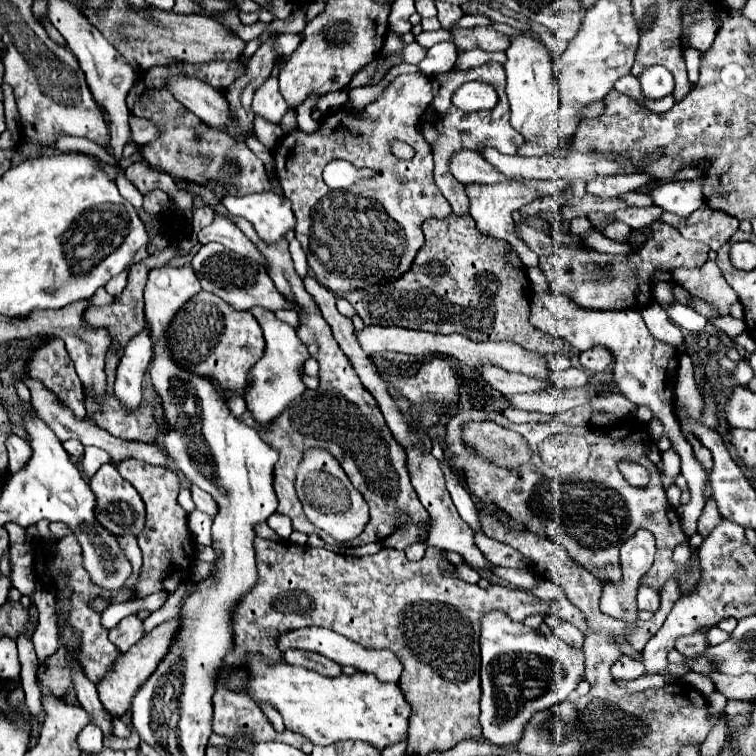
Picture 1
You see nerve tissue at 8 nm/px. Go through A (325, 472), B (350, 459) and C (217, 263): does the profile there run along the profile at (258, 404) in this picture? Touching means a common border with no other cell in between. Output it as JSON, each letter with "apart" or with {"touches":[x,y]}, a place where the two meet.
{"A":"apart","B":{"touches":[277,414]},"C":{"touches":[262,308]}}

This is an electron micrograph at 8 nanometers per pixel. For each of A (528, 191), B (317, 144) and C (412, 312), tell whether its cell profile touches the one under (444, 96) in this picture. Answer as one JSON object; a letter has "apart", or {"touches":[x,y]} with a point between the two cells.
{"A":{"touches":[467,197]},"B":{"touches":[435,182]},"C":{"touches":[459,214]}}

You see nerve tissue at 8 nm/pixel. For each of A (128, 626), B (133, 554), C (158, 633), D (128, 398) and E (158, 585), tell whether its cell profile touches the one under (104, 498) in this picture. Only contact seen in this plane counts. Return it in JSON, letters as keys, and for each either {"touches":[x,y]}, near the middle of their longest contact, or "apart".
{"A":"apart","B":{"touches":[126,533]},"C":"apart","D":"apart","E":{"touches":[140,498]}}

